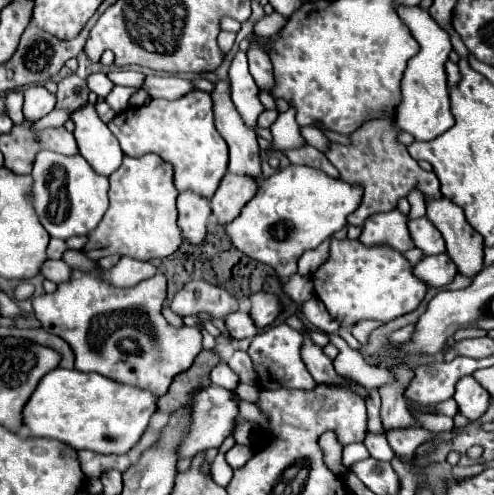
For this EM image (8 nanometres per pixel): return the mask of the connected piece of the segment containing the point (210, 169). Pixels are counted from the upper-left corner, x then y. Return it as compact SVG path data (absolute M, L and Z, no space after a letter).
M190 91L174 101L152 99L138 109L130 107L112 119L108 129L120 141L124 155L142 157L146 153L156 153L172 163L178 191L190 189L210 199L228 169L228 145L214 127L212 97L206 91Z

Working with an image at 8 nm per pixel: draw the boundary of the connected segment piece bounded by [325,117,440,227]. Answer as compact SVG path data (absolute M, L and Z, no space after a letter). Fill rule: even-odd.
M382 117L370 123L364 123L354 135L352 135L352 145L332 145L330 151L326 151L326 159L340 171L340 179L352 185L362 187L364 195L354 213L348 215L348 225L358 225L362 227L366 217L378 211L390 211L396 209L396 203L400 197L406 197L414 187L418 187L424 197L438 197L440 193L440 181L433 171L424 171L408 153L404 145L396 141L398 127L394 117ZM348 149L358 149L358 155L352 159L346 157Z

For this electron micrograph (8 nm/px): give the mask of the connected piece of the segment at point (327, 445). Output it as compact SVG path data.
M326 431L324 435L320 435L318 445L324 453L324 463L326 467L330 467L332 473L336 473L338 477L344 477L348 473L348 469L342 465L342 445L336 437L334 431Z

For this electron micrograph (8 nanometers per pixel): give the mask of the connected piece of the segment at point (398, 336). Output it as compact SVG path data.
M414 325L402 327L402 329L398 329L398 331L394 331L394 333L390 335L390 341L392 341L392 343L406 343L406 341L410 341L410 337L412 337L414 329L416 329Z

